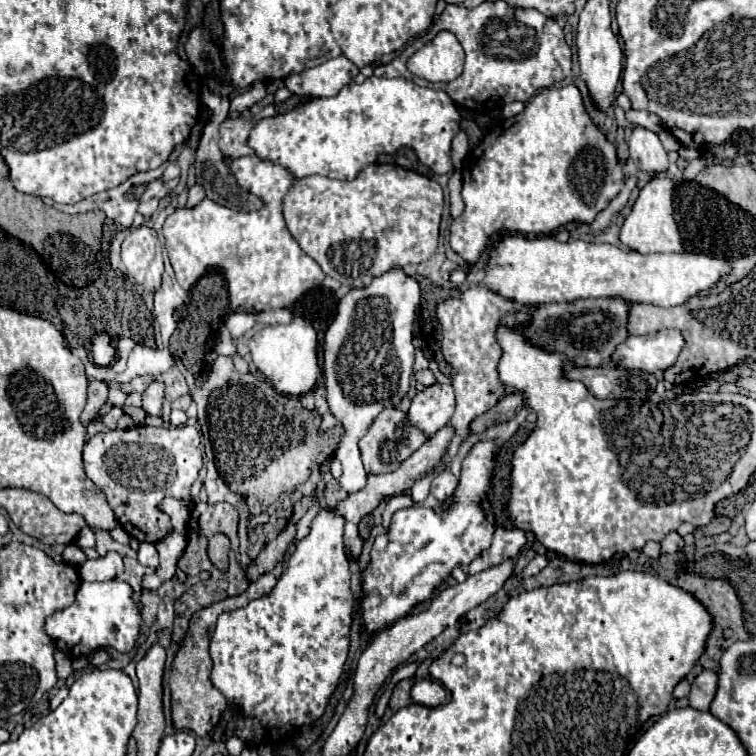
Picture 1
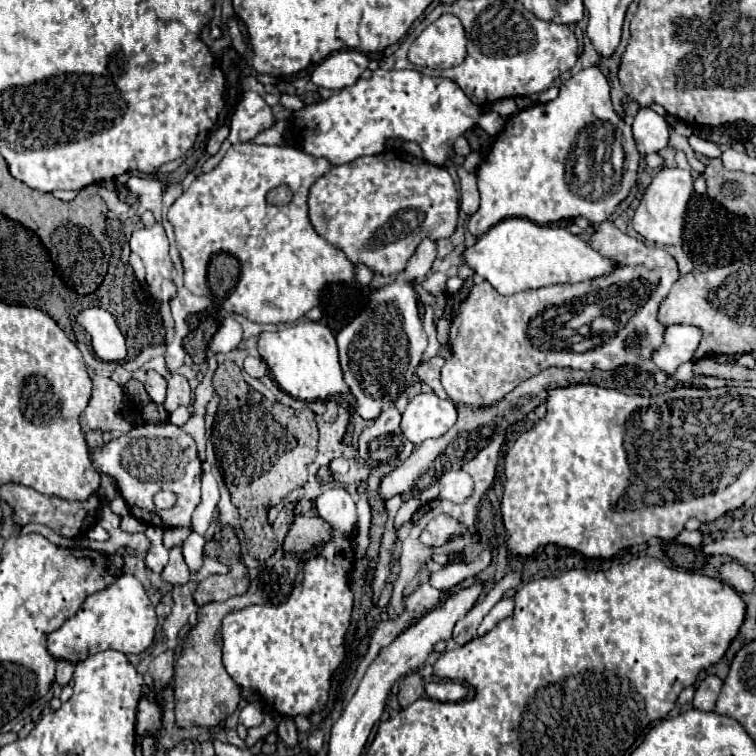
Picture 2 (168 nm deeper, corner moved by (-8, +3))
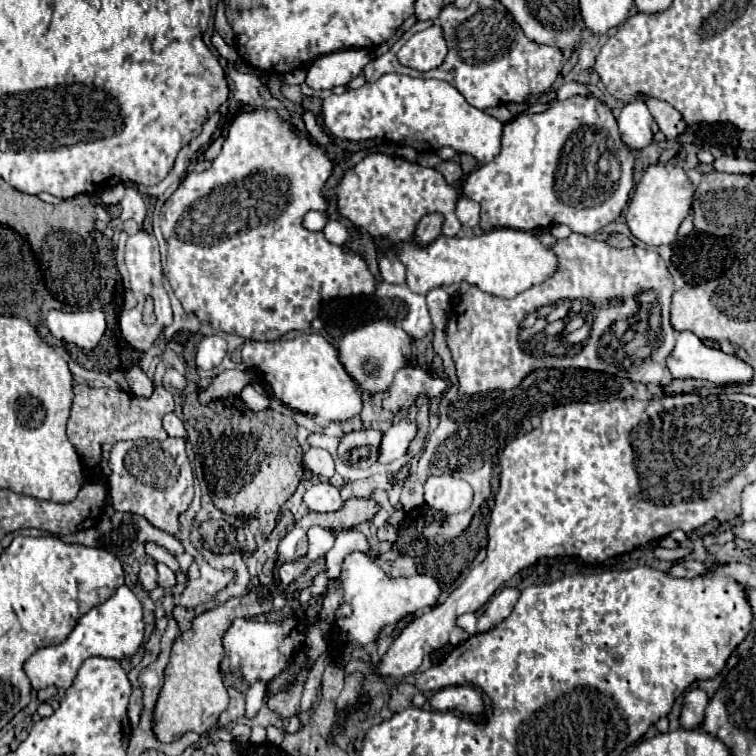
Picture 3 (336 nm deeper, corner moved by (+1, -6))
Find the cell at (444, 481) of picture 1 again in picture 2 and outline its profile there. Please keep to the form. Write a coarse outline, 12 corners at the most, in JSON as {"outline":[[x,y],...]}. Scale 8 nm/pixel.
{"outline":[[457,469],[439,479],[441,499],[463,503],[473,479]]}

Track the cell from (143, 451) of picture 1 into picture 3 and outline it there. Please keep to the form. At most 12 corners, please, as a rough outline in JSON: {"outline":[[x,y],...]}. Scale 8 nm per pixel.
{"outline":[[184,438],[116,442],[114,510],[176,534],[194,496]]}

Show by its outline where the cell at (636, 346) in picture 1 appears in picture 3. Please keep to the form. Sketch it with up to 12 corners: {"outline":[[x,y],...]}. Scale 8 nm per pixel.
{"outline":[[678,334],[666,362],[674,378],[742,384],[754,368],[738,354]]}

